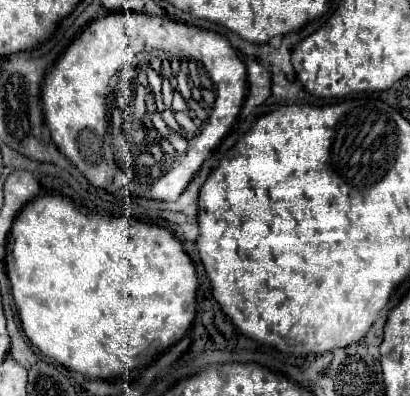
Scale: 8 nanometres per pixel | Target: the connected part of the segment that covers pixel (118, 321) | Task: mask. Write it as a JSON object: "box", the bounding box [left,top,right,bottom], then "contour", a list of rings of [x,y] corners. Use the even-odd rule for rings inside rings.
{"box":[5,194,197,378],"contour":[[[43,194],[31,200],[31,204],[23,206],[23,212],[15,218],[15,224],[11,226],[11,232],[7,236],[5,246],[5,270],[11,282],[11,294],[17,304],[17,312],[21,318],[23,332],[31,340],[35,348],[39,348],[41,354],[45,354],[51,360],[57,360],[65,368],[77,370],[89,378],[113,378],[117,374],[123,374],[125,370],[133,368],[135,364],[149,364],[167,350],[171,344],[183,338],[185,330],[195,318],[195,294],[197,294],[197,272],[191,262],[191,258],[185,254],[181,242],[173,236],[167,228],[159,225],[128,219],[126,217],[101,216],[97,212],[81,212],[71,198],[61,194]]]}

